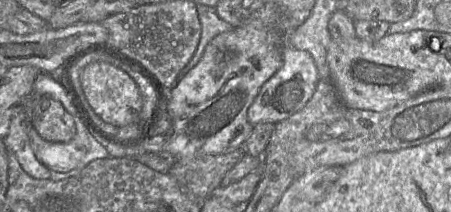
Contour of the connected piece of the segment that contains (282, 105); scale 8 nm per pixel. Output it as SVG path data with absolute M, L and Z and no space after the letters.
M289 45L282 47L283 65L260 88L247 111L252 126L259 123L276 124L301 110L314 94L318 81L318 70L312 56Z

